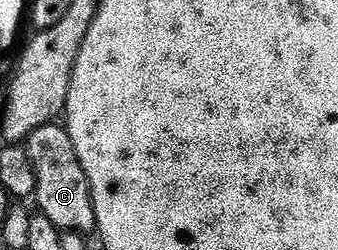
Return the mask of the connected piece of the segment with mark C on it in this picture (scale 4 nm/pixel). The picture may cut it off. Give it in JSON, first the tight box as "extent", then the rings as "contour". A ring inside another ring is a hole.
{"extent":[25,123,96,234],"contour":[[[59,123],[37,127],[37,131],[27,136],[25,148],[35,165],[37,187],[34,200],[39,201],[38,212],[61,231],[94,234],[96,232],[95,208],[91,198],[91,188],[85,179],[81,159],[77,159],[73,139],[67,134],[66,128]]]}

